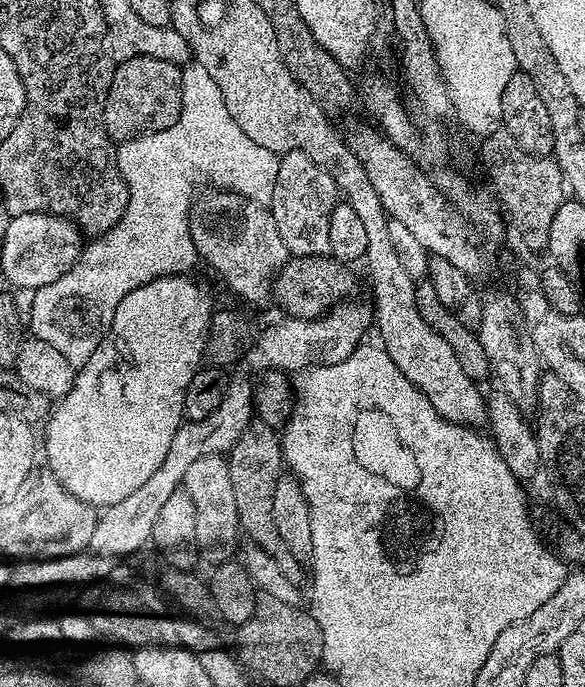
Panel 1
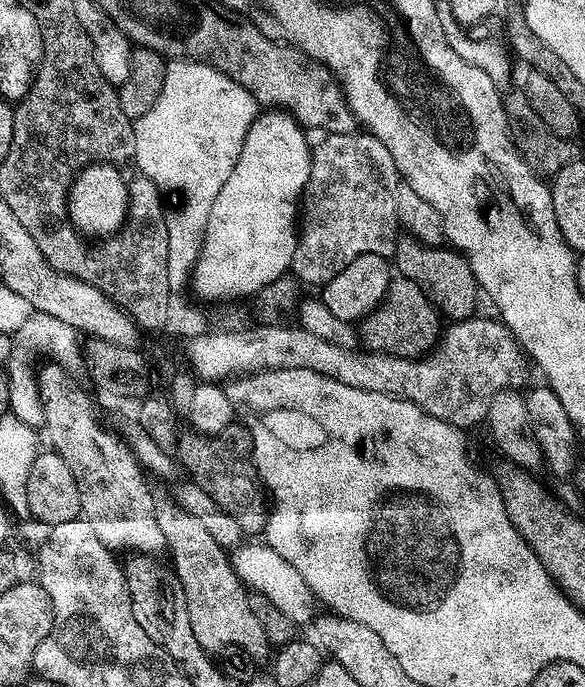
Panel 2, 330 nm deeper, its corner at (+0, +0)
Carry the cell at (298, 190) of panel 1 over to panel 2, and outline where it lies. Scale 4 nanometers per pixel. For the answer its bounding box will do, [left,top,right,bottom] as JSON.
[290,130,401,285]

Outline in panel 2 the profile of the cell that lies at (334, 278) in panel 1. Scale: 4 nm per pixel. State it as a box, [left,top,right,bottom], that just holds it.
[358,274,442,358]

